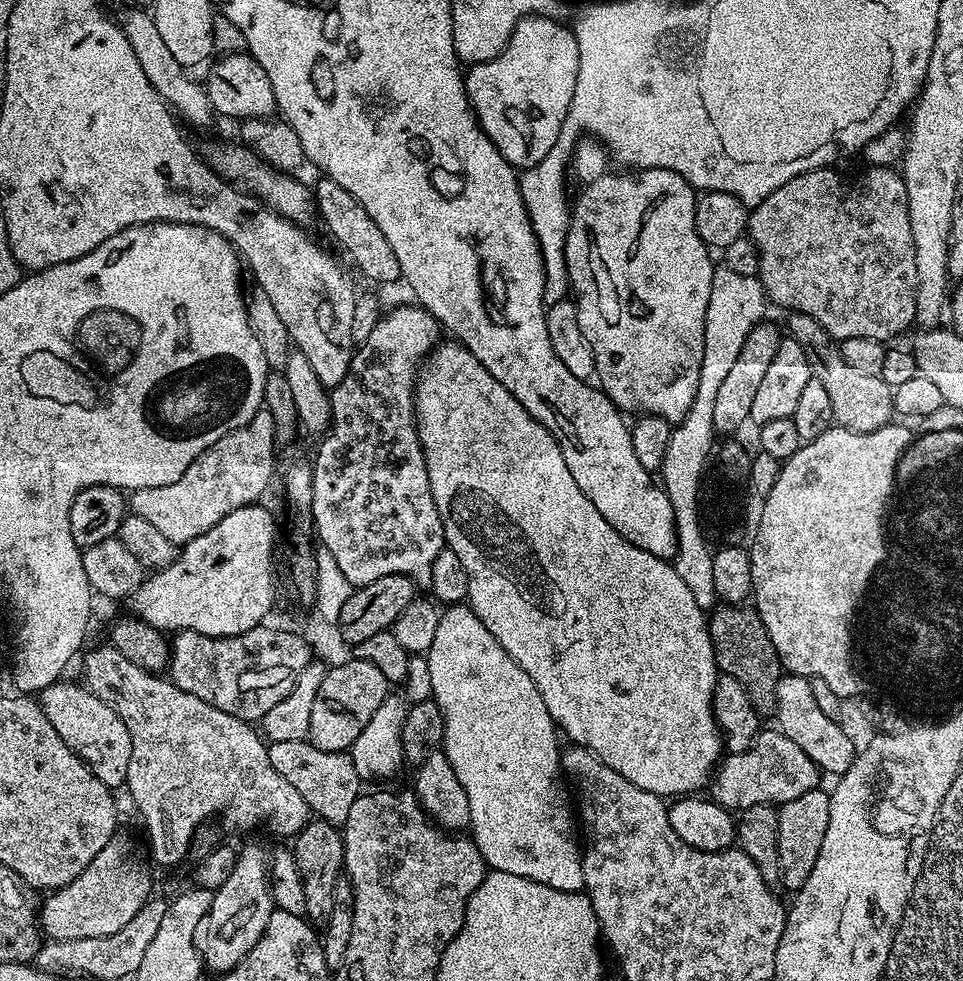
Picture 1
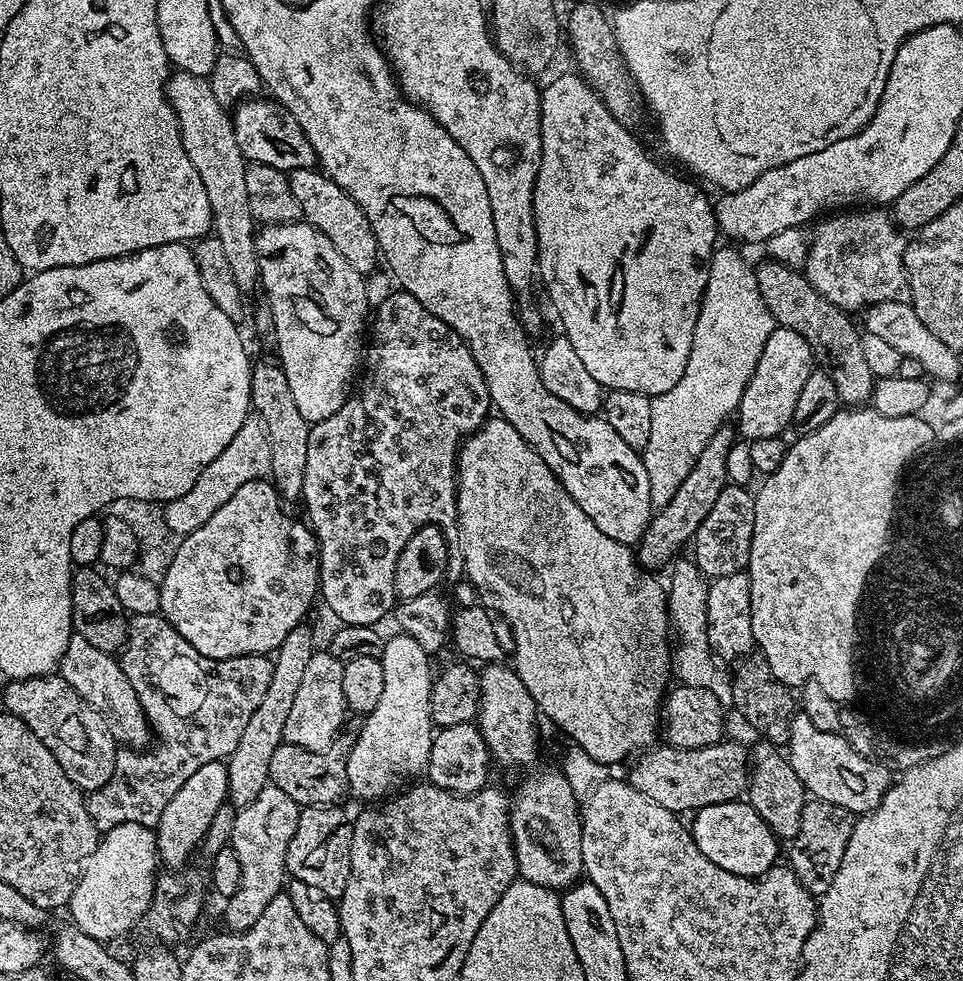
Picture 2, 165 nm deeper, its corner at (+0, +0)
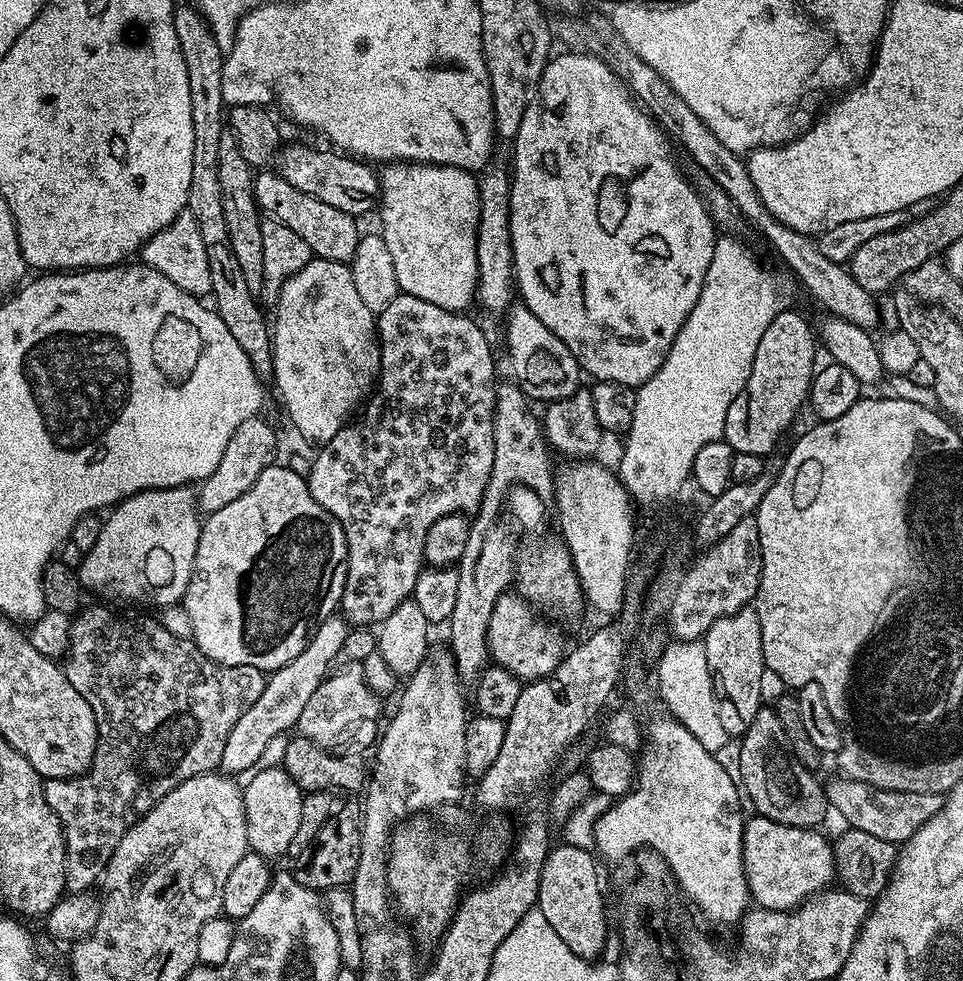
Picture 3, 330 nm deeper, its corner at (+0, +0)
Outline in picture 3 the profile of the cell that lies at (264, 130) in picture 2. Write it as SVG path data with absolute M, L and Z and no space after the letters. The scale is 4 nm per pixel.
M292 144L281 147L278 153L278 171L290 186L302 190L302 194L310 194L318 198L318 202L326 202L326 206L334 206L334 210L342 210L346 214L363 218L368 211L377 207L381 199L380 177L371 163L336 150L319 152L316 148L307 148L304 144Z

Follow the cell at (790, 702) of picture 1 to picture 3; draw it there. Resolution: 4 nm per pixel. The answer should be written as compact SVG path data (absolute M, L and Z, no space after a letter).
M832 780L826 784L826 795L833 813L837 812L848 828L866 830L874 838L882 838L897 846L913 836L921 826L930 822L934 814L944 805L945 797L941 794L914 794L913 792L895 792L885 788L876 788L862 780Z

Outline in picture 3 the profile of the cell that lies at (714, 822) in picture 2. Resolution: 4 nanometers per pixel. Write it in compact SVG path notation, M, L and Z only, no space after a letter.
M759 814L745 819L742 862L749 897L766 910L791 912L817 892L825 891L836 875L836 859L830 840L816 828L799 828L774 822Z

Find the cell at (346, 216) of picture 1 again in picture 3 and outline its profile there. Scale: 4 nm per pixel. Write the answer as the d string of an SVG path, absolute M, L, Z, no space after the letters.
M257 171L252 193L256 195L256 204L261 213L290 226L290 230L294 230L294 234L298 234L298 238L304 239L306 246L310 246L313 257L348 262L351 261L354 250L358 250L362 229L356 225L359 224L357 217L342 210L334 210L334 206L326 206L326 202L318 202L318 198L310 194L302 194L302 190L290 186L290 182L286 182L279 171Z

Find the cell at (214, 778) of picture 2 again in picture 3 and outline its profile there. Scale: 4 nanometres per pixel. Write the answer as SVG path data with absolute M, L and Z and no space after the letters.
M333 614L312 633L306 650L302 650L298 658L286 662L286 666L282 666L265 679L262 694L258 694L258 702L254 702L254 706L250 706L242 714L242 718L234 722L230 738L226 738L226 747L222 750L218 765L221 773L233 778L239 777L239 772L251 773L261 763L259 760L267 754L272 740L278 739L283 732L291 733L296 728L306 702L310 702L314 690L318 690L318 686L322 686L324 679L333 671L342 650L342 642L346 642L346 634L349 631L350 625L343 615Z

